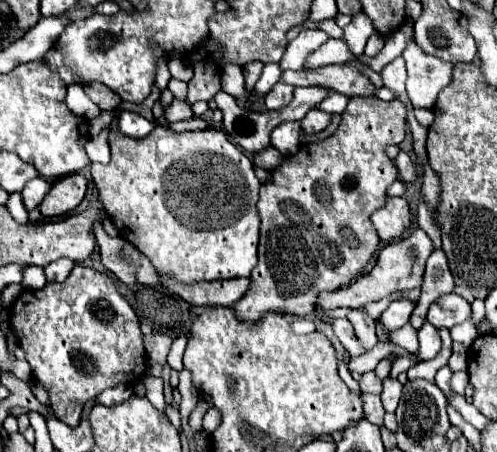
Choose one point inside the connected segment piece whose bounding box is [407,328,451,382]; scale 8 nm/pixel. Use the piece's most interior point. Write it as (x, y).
(426, 370)

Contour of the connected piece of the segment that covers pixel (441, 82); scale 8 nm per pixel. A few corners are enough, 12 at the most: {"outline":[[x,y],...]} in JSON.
{"outline":[[409,42],[407,94],[415,108],[433,108],[451,84],[453,64]]}

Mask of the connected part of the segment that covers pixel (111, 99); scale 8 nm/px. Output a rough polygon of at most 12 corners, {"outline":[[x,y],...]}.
{"outline":[[97,82],[85,92],[101,110],[113,110],[121,102],[115,92]]}

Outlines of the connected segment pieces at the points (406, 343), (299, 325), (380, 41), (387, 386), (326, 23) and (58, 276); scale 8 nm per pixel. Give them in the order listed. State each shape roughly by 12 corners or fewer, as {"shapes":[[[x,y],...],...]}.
{"shapes":[[[411,324],[389,334],[393,344],[417,354],[417,330]],[[297,318],[291,322],[295,334],[315,332],[313,320]],[[374,32],[364,54],[375,57],[385,44],[385,37]],[[393,378],[383,380],[381,400],[387,412],[395,412],[401,386]],[[333,18],[321,20],[319,28],[333,38],[341,38],[343,30]],[[71,260],[45,266],[47,282],[65,282],[73,270]]]}

